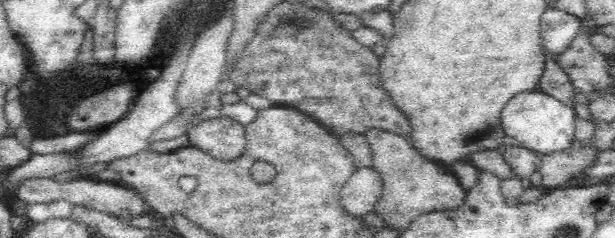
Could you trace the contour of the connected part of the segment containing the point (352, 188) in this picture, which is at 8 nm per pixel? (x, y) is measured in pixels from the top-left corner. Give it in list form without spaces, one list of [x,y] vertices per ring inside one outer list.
[[[355,169],[339,195],[341,211],[353,219],[359,219],[373,211],[373,205],[379,201],[381,195],[383,189],[379,175],[373,173],[373,169]]]

